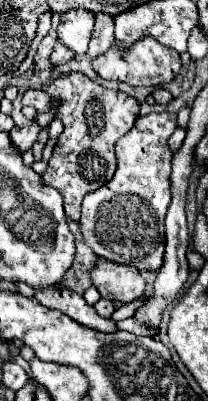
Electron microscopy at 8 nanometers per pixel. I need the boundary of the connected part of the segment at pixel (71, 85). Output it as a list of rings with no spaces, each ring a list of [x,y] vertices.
[[[70,72],[52,80],[46,90],[28,90],[22,98],[22,104],[36,106],[36,110],[48,108],[48,94],[60,94],[62,98],[58,118],[64,122],[64,132],[58,136],[58,144],[52,150],[48,170],[42,174],[42,180],[46,186],[52,186],[62,194],[66,216],[70,220],[80,220],[82,198],[112,180],[116,172],[114,146],[134,126],[140,106],[136,98],[120,90],[102,88],[80,72]]]

